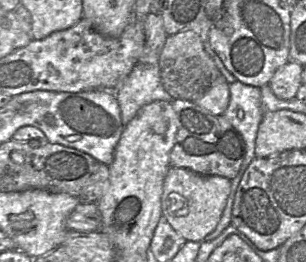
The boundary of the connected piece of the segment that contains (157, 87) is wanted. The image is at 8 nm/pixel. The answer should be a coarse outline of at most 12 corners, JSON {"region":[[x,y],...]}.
{"region":[[137,63],[115,91],[125,126],[145,105],[172,102],[158,64]]}

